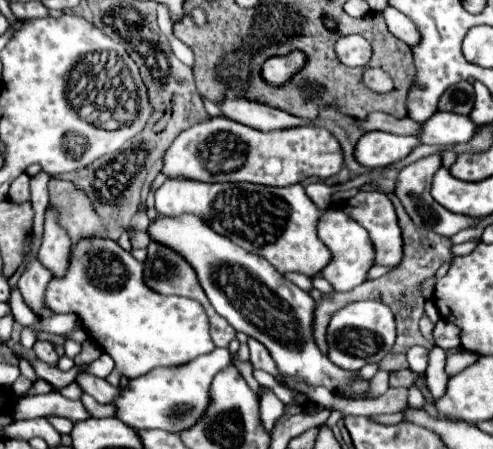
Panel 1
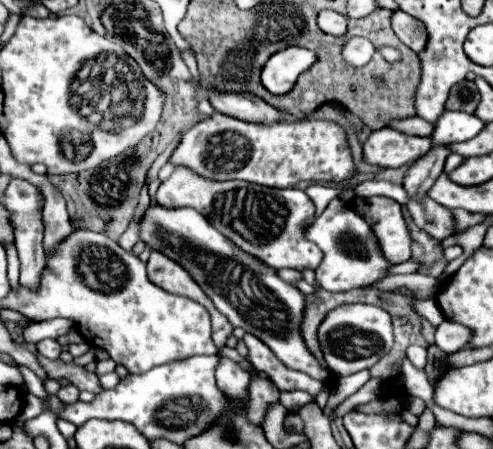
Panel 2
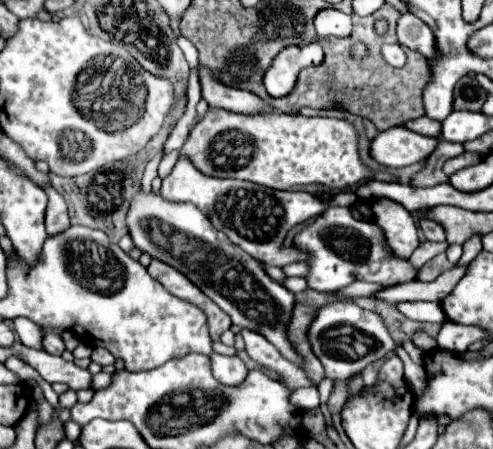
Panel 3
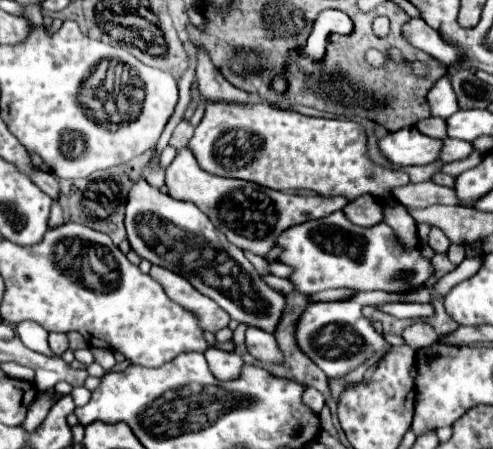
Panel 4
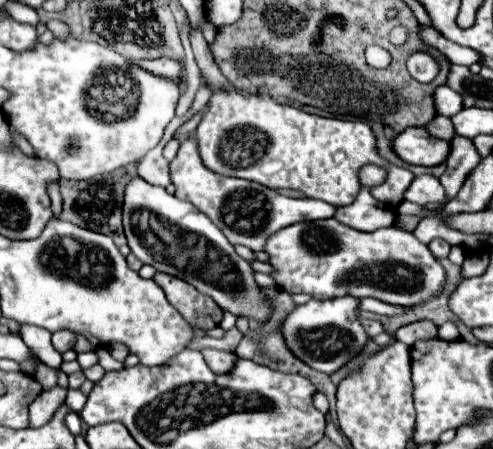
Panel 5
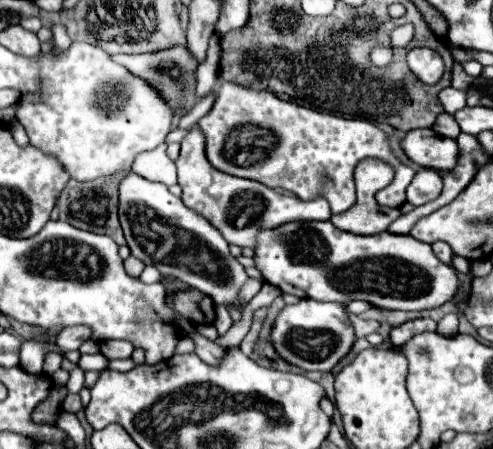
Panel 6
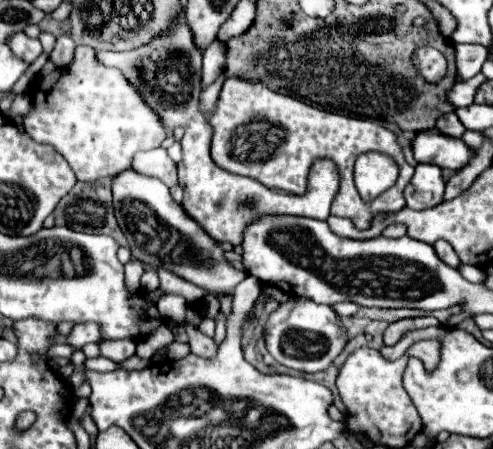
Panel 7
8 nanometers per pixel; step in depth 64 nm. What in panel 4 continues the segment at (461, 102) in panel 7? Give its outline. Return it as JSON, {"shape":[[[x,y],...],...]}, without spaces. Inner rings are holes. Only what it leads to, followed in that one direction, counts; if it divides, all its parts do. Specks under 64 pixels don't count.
{"shape":[[[448,76],[438,80],[434,84],[434,88],[428,92],[428,104],[430,104],[432,116],[440,116],[440,118],[448,118],[456,110],[459,110],[458,100],[456,100],[456,94],[450,86]]]}

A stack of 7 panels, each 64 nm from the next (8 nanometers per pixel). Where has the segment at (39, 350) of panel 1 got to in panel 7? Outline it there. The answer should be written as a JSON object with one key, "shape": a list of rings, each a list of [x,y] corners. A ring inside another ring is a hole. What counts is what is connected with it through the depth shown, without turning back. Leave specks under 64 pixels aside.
{"shape":[[[76,324],[68,336],[68,344],[82,348],[88,342],[100,342],[100,324]]]}

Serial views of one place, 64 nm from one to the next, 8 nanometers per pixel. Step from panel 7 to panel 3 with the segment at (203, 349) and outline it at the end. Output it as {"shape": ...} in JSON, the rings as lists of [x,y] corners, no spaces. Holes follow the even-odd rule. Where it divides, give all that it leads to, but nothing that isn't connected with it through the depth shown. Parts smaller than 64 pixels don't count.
{"shape":[[[212,352],[210,360],[212,360],[212,374],[218,382],[228,384],[228,386],[236,386],[244,382],[248,368],[238,356],[222,356],[222,354]]]}

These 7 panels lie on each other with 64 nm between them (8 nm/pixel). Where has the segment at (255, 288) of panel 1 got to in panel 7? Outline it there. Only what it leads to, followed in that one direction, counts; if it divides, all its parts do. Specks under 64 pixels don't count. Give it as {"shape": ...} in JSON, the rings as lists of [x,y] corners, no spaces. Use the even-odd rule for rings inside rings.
{"shape":[[[128,168],[114,176],[112,200],[118,226],[128,238],[130,252],[136,260],[142,260],[150,266],[162,266],[180,278],[206,288],[214,296],[220,292],[230,294],[236,284],[246,278],[244,270],[236,270],[226,262],[222,256],[224,250],[216,246],[216,240],[208,236],[206,230],[192,220],[180,204],[174,204],[168,186],[158,178]]]}

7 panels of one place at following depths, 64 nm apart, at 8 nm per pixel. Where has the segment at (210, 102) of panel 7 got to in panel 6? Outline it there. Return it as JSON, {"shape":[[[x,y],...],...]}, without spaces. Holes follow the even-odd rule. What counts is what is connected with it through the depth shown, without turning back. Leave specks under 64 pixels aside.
{"shape":[[[214,92],[206,94],[204,98],[200,98],[200,100],[198,100],[198,104],[190,110],[190,114],[186,114],[186,116],[180,120],[178,128],[190,128],[192,124],[196,124],[202,116],[206,116],[206,114],[210,112],[212,104],[214,104]]]}

